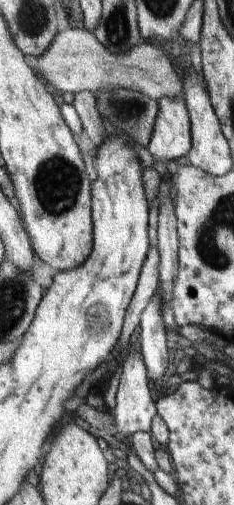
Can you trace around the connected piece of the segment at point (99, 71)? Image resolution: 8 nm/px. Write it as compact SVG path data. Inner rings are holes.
M61 26L48 51L36 59L35 72L38 72L45 83L50 83L58 91L72 94L79 91L96 93L96 91L126 87L140 91L157 102L164 97L184 100L182 79L177 77L164 50L149 44L148 41L143 41L126 53L114 55L96 39L93 33L80 26L74 29Z

